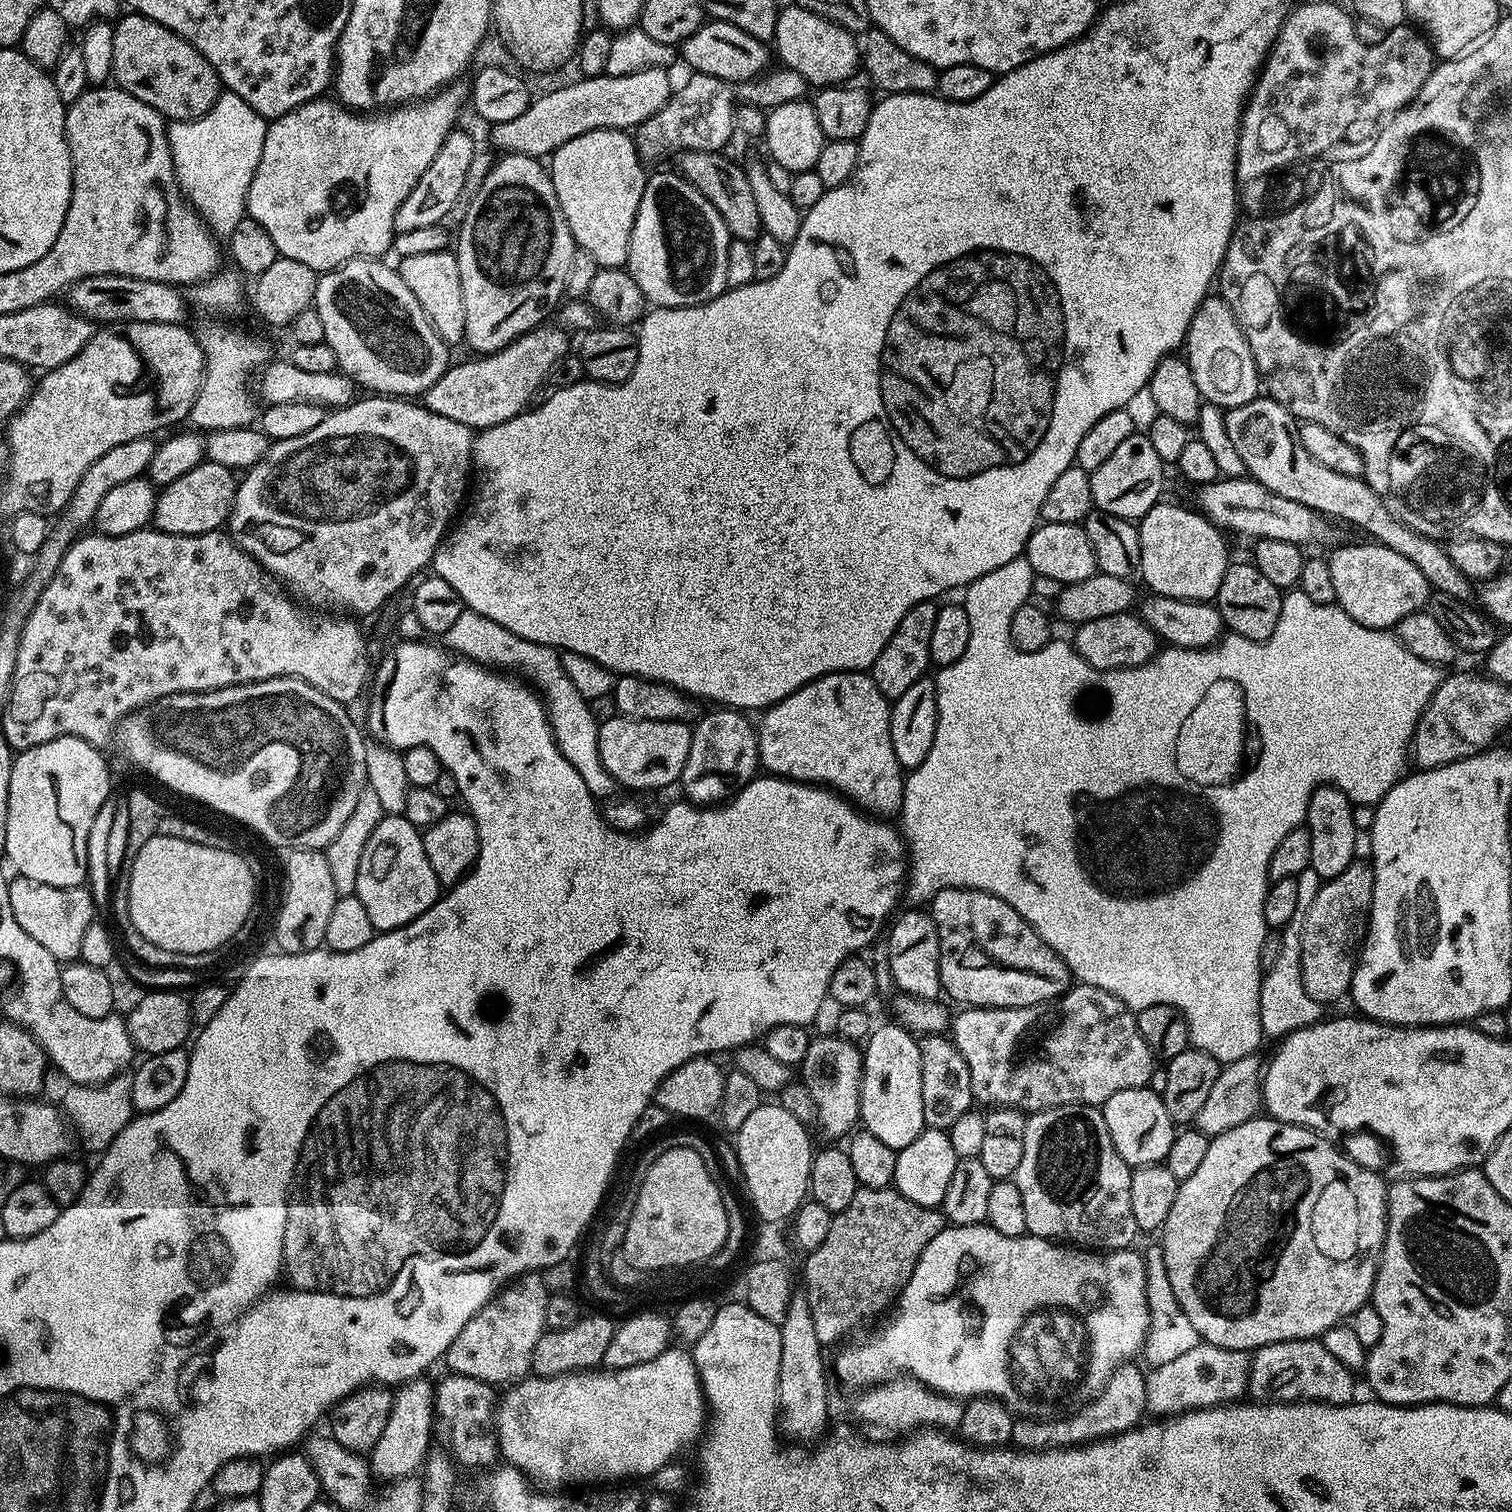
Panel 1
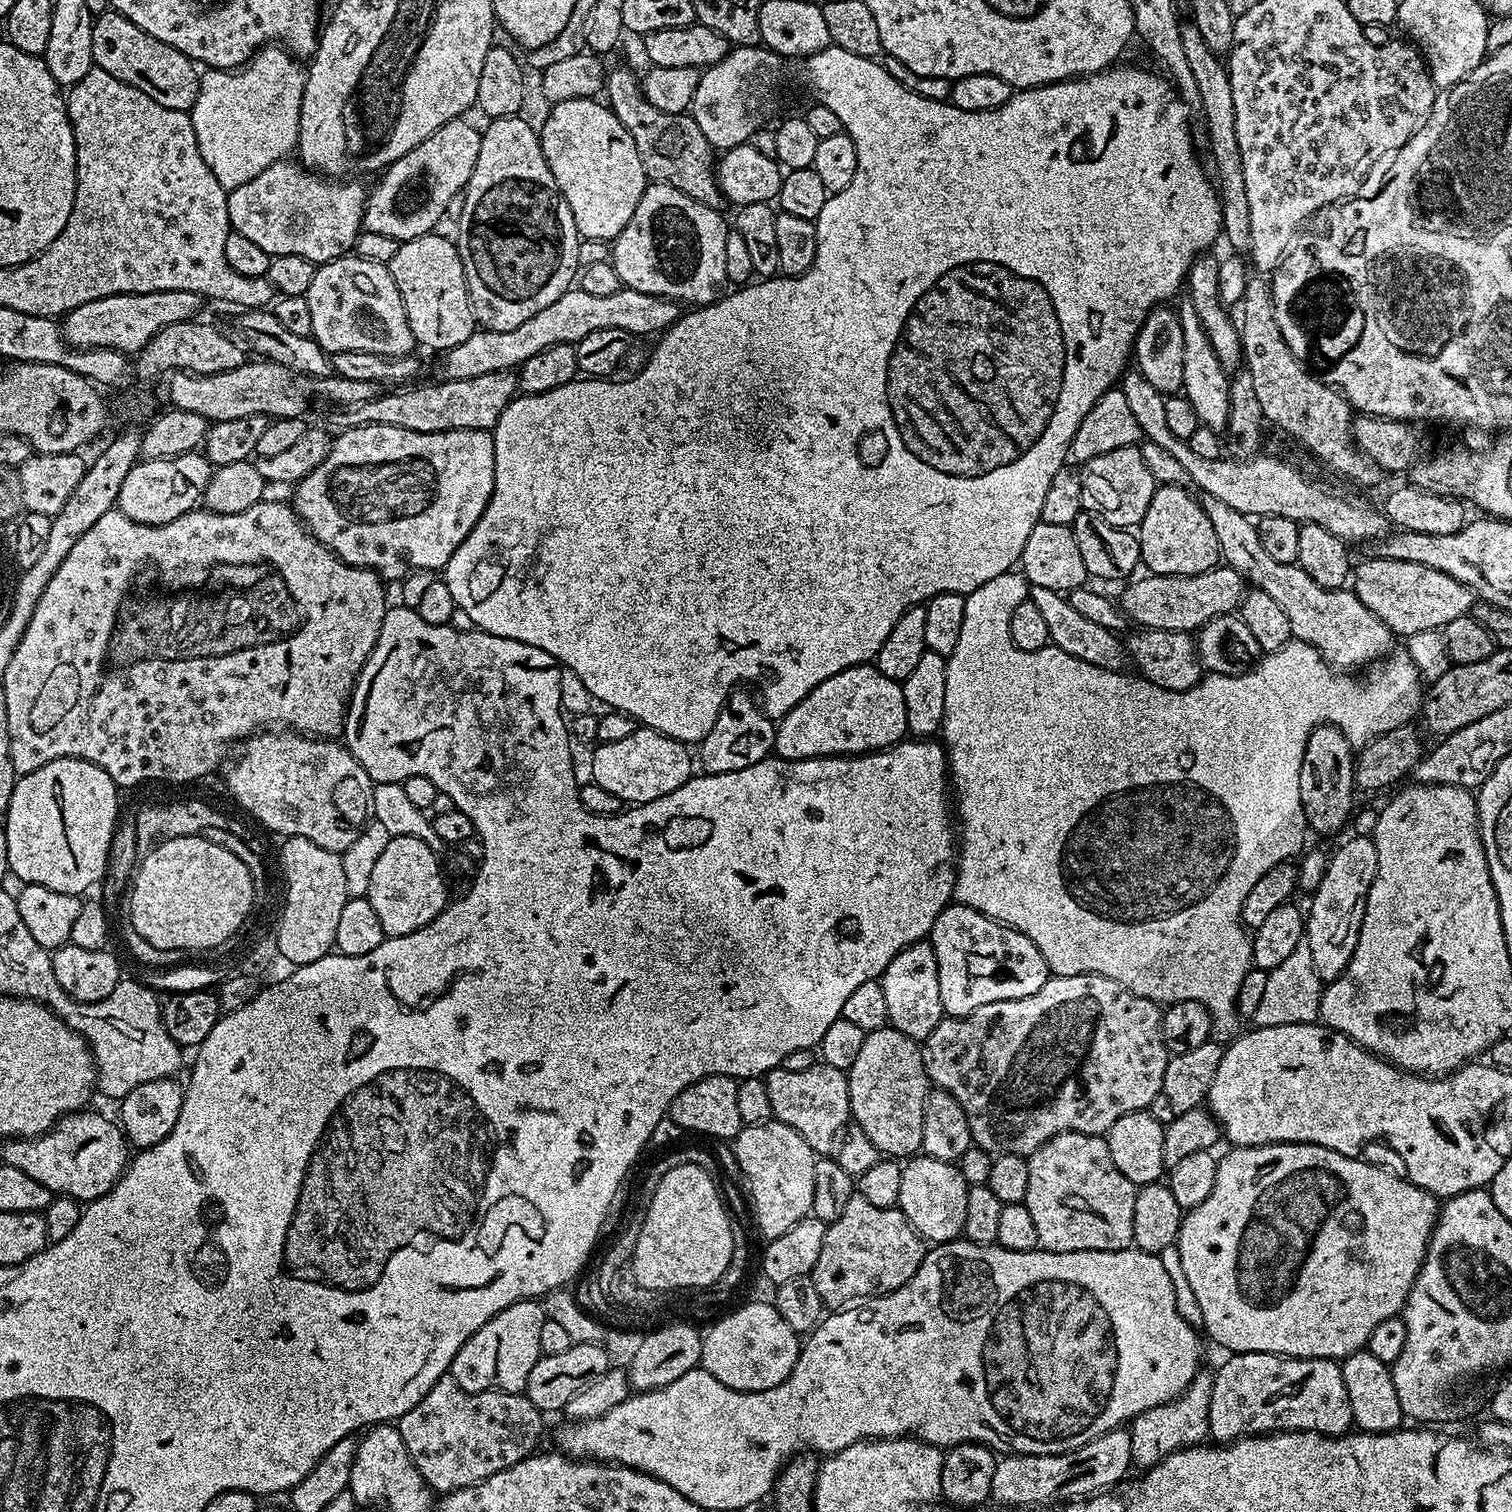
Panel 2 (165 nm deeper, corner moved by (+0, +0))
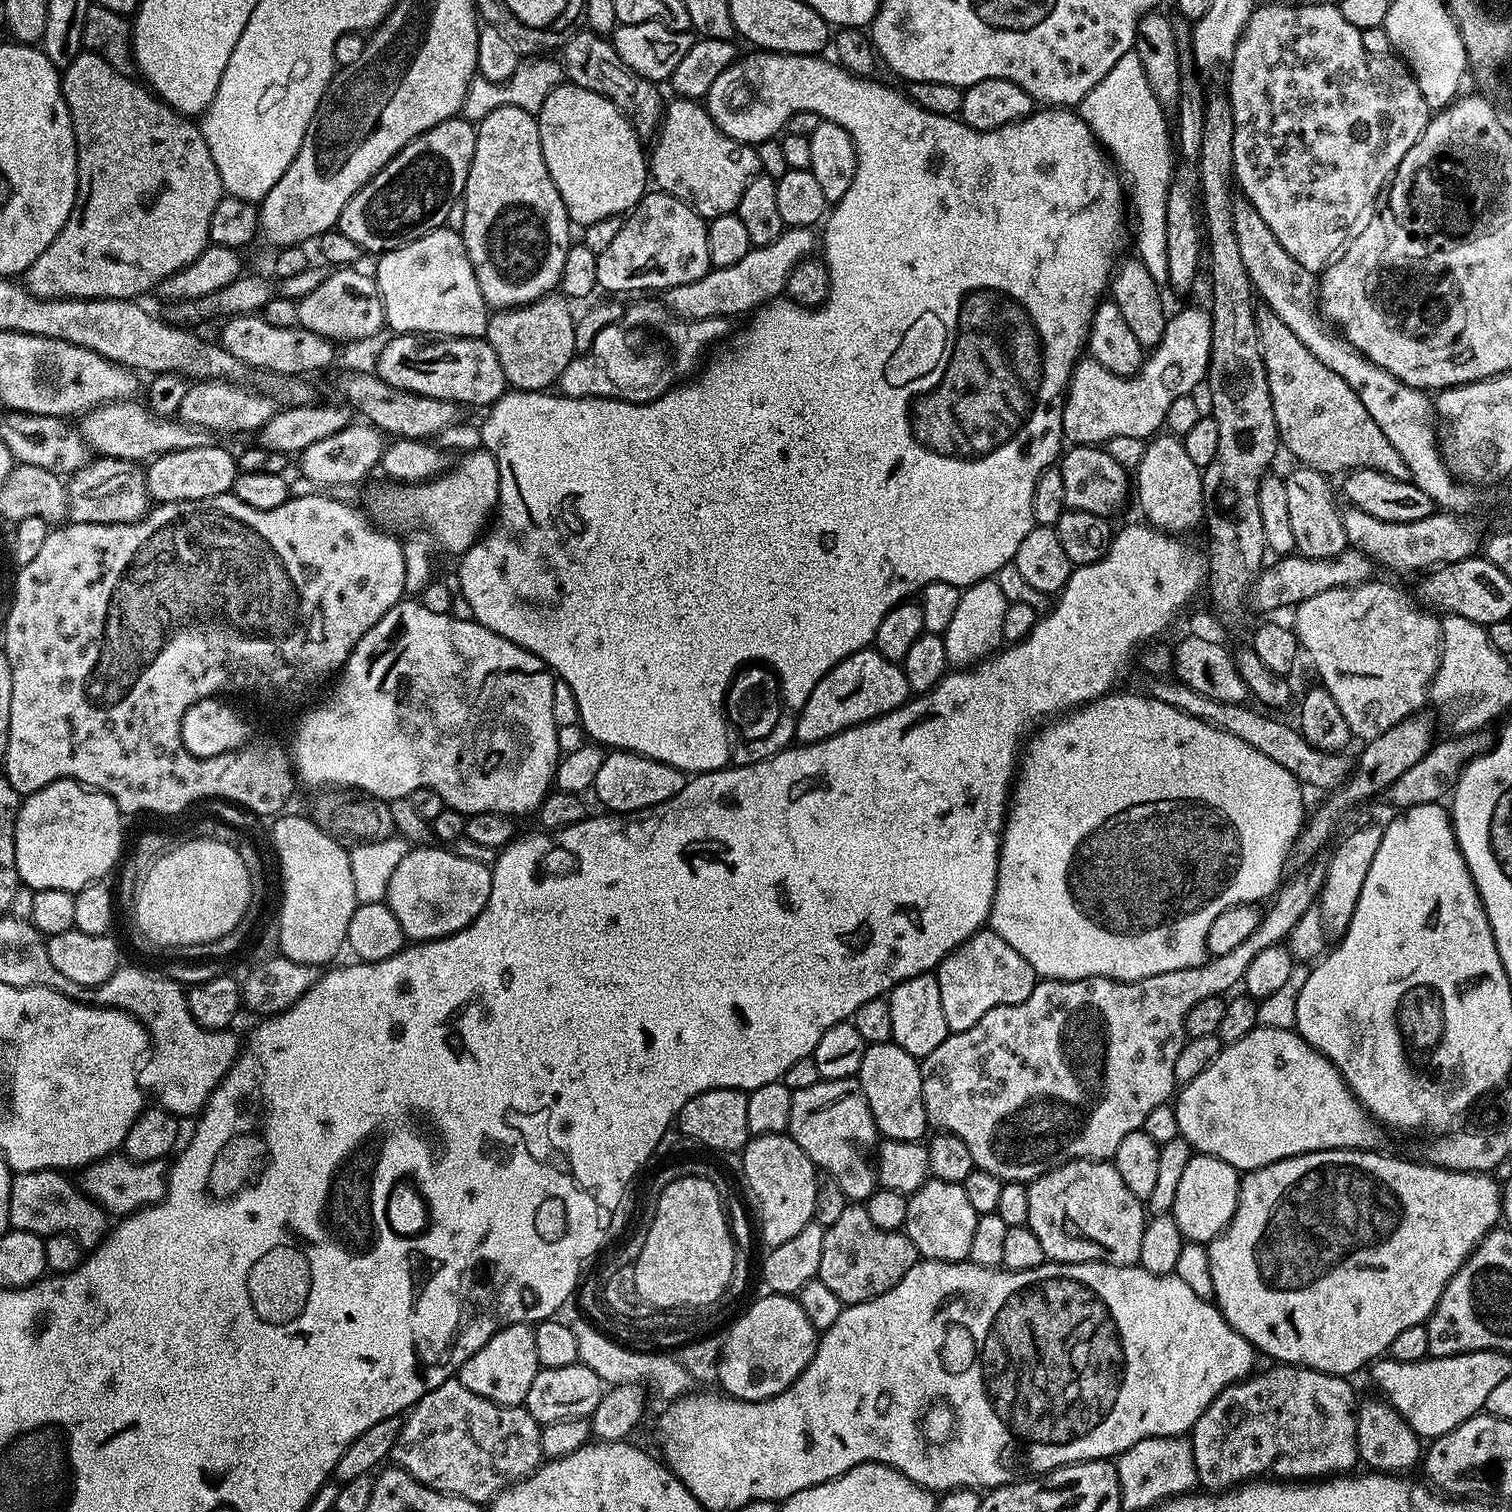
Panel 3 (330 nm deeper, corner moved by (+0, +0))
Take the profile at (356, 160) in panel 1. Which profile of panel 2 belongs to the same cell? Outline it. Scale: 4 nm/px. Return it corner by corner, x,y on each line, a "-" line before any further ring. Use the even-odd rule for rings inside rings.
285,158
228,192
228,223
231,231
250,238
268,256
298,254
319,266
355,249
364,223
365,199
366,188
355,179
325,178

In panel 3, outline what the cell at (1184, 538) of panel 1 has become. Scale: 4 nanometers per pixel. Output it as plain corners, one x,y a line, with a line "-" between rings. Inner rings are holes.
1157,434
1147,441
1142,462
1134,470
1134,496
1140,499
1143,519
1162,532
1188,534
1206,516
1206,497
1202,469
1194,466
1186,454
1183,439
1171,434

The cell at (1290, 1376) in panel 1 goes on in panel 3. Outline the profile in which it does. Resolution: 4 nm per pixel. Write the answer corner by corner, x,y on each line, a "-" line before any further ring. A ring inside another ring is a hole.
1272,1366
1269,1372
1257,1371
1247,1380
1231,1384
1198,1418
1190,1433
1194,1450
1196,1478
1209,1493
1226,1492
1257,1478
1279,1478
1284,1482
1315,1482
1337,1474
1348,1474
1358,1464
1356,1455
1356,1409
1358,1399
1349,1381
1313,1368

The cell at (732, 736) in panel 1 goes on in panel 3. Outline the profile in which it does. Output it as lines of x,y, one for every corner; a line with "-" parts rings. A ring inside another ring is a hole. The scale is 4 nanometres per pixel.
764,666
745,667
729,684
726,719
731,763
736,766
762,762
784,751
793,743
796,734
796,716
784,703
780,681
775,672

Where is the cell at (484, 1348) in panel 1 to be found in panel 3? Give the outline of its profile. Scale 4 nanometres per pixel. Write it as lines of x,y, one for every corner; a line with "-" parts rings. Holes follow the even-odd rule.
511,1324
500,1328
460,1367
458,1379
466,1390
474,1390
482,1398
506,1406
523,1405
526,1394
530,1394
530,1382
540,1373
538,1349
534,1342
535,1327
530,1324

